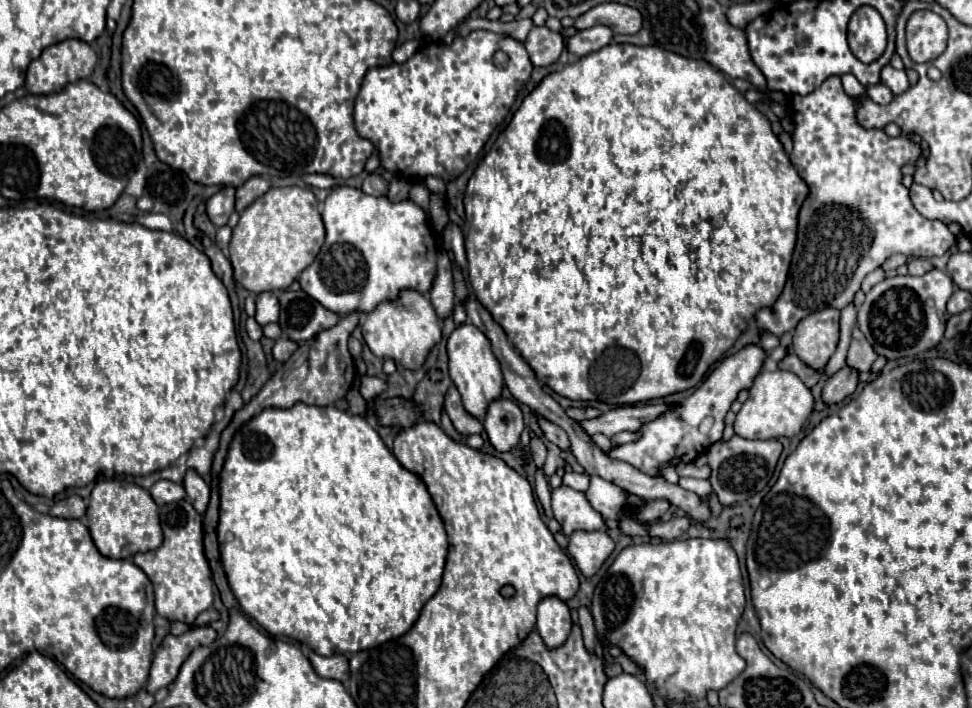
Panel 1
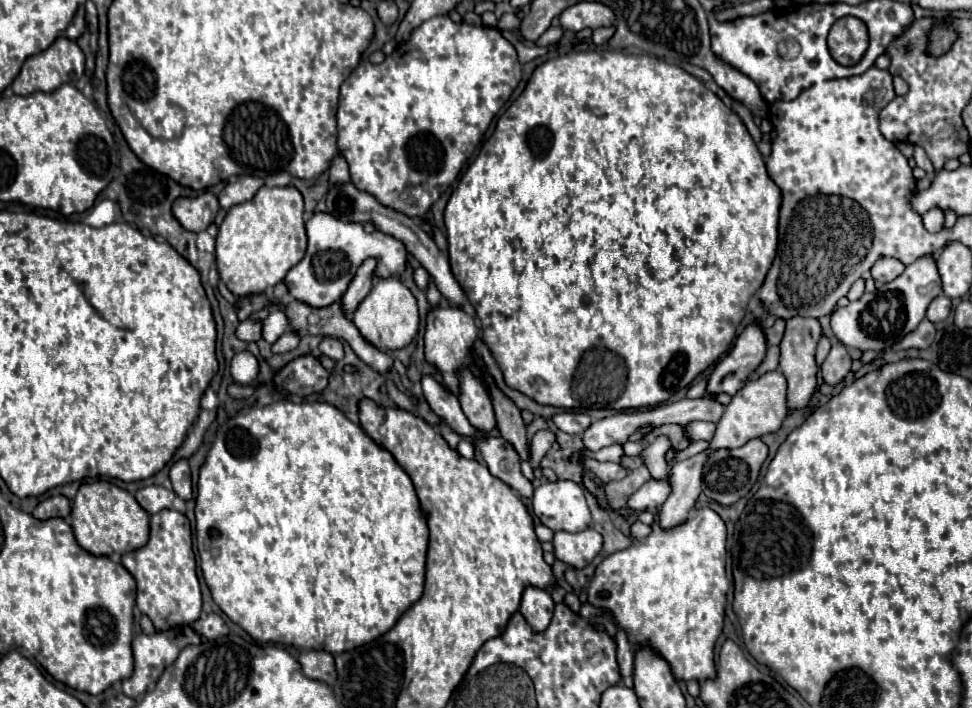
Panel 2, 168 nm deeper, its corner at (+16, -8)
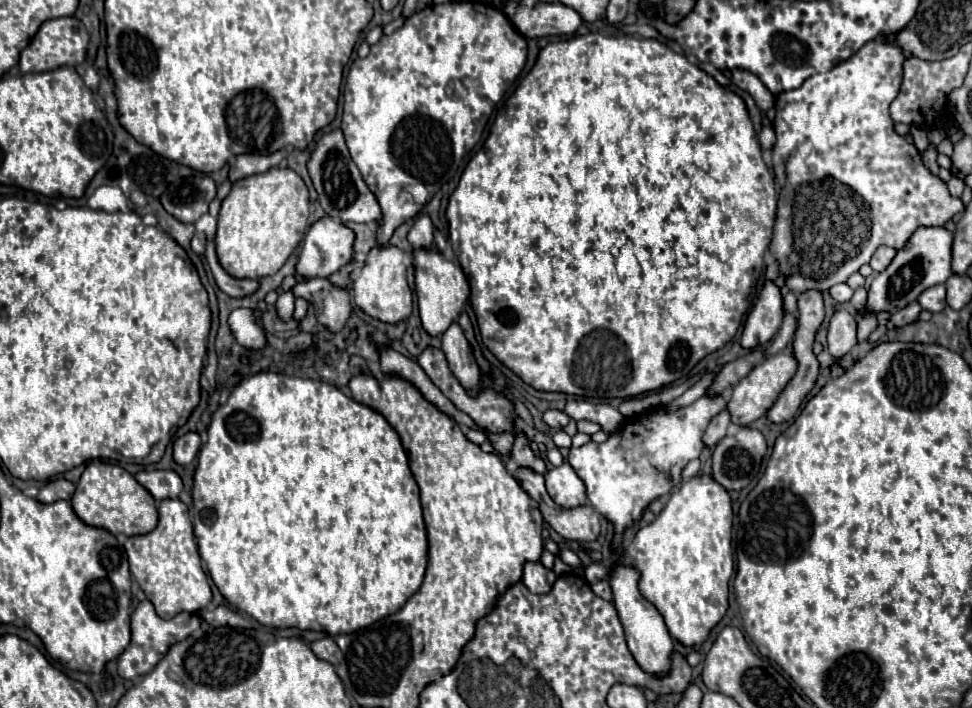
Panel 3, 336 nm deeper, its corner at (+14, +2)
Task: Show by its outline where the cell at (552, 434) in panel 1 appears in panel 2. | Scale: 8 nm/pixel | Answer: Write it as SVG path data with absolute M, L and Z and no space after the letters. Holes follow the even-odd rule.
M538 430L536 432L536 438L532 438L532 442L530 442L530 464L532 464L532 468L536 468L540 464L542 456L552 448L554 442L556 442L554 432L550 432L550 430Z

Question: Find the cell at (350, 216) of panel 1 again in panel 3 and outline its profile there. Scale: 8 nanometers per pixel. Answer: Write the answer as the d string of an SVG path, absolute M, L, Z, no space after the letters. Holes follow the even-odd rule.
M330 216L316 220L308 228L306 238L300 246L300 254L298 254L298 262L296 262L296 274L300 274L304 278L328 278L330 274L338 272L354 256L354 240L356 240L354 230L350 230L344 222L338 222Z

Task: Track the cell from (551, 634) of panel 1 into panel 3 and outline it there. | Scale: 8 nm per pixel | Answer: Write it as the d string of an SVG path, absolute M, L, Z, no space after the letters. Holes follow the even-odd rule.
M526 562L522 582L532 594L546 594L554 586L556 574L552 570L546 570L540 562Z

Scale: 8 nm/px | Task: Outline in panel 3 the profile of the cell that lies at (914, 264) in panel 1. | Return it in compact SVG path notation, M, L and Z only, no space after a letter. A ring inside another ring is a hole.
M880 246L880 248L874 252L872 260L870 260L872 270L874 270L874 272L884 272L884 270L890 266L890 262L892 262L894 256L896 256L896 250L894 250L894 248L890 248L890 246Z

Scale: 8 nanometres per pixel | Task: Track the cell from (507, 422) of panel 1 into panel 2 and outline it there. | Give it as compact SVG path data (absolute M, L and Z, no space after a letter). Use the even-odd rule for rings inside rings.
M464 366L458 374L460 378L460 406L466 414L466 418L484 432L490 432L496 426L496 418L494 418L494 408L490 402L490 396L482 384L482 380L478 376L472 374L472 370L468 366Z

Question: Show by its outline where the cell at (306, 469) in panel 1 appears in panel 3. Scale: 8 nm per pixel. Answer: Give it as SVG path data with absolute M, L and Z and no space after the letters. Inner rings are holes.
M254 374L244 378L230 394L228 402L220 406L208 426L208 440L198 456L192 488L192 524L198 544L198 552L206 562L210 578L218 586L220 594L236 610L246 612L264 626L274 628L298 628L326 632L328 636L352 634L366 628L388 614L398 612L406 600L416 594L424 582L426 560L428 560L428 536L420 504L420 488L410 472L408 456L402 442L386 418L368 406L348 398L334 384L320 380L290 378L284 374Z

